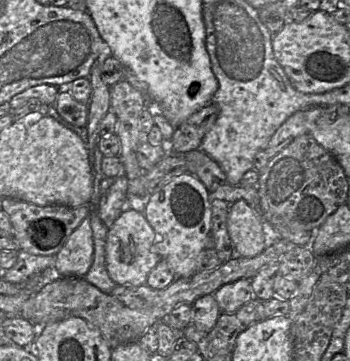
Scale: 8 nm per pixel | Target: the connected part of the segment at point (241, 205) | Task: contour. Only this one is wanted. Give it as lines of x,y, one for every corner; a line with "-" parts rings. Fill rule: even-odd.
240,199
230,204
227,229
240,257
252,258
265,250
263,219
246,201

